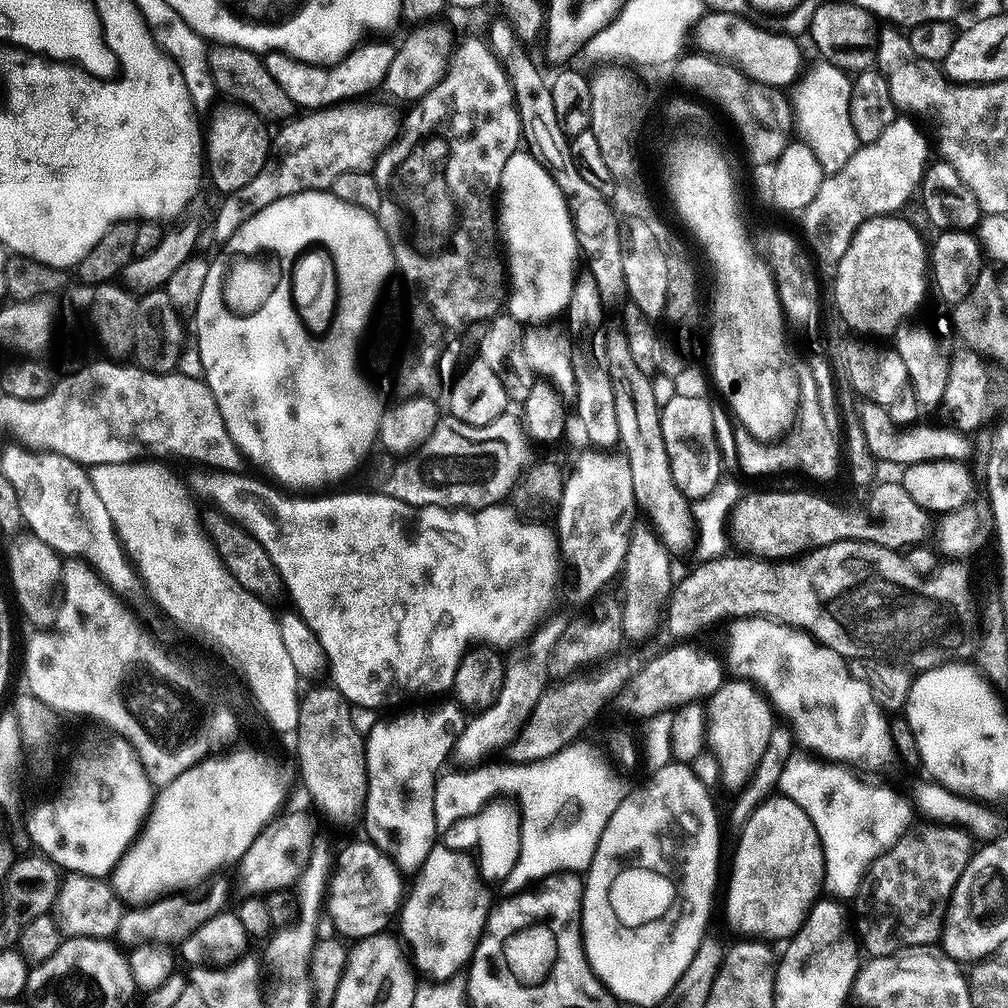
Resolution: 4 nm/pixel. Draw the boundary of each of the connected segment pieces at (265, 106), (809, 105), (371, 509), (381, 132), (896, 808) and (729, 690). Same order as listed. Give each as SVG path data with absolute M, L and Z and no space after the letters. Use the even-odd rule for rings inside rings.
M213 43L208 49L208 69L217 93L228 102L235 102L252 109L265 121L285 121L294 112L294 105L286 90L270 78L270 70L266 70L263 59L248 48L239 48L233 44Z
M820 62L809 74L807 71L807 74L800 78L791 92L790 106L794 111L794 124L796 116L796 124L800 127L799 135L804 143L814 150L824 175L833 176L850 162L858 147L854 126L850 122L852 80L849 73L843 68Z
M215 470L207 473L208 477L204 480L204 490L213 499L211 500L221 511L224 511L232 520L236 520L247 530L251 536L258 538L258 542L262 542L262 546L266 550L266 554L270 554L270 562L274 562L274 566L280 575L281 585L286 589L286 596L293 600L295 611L299 612L301 618L306 622L306 626L310 626L310 630L314 630L314 634L318 638L318 642L322 642L322 650L324 651L324 659L326 661L327 671L332 671L331 683L335 685L350 705L357 704L358 706L366 706L367 708L374 708L383 710L387 704L400 704L403 700L412 700L415 696L436 696L439 692L447 693L451 689L454 682L454 674L458 674L458 666L462 662L464 653L475 642L483 642L488 646L495 646L500 650L508 650L513 646L526 640L533 632L536 631L541 620L549 613L548 607L552 604L552 598L556 594L556 582L558 574L562 572L562 562L558 557L558 537L551 527L548 528L544 524L534 524L538 522L528 522L532 524L523 524L525 522L516 511L503 503L491 504L489 508L477 508L475 510L453 510L450 508L439 508L431 504L425 508L416 508L412 504L402 502L393 496L385 496L383 491L376 490L376 492L340 492L337 496L320 496L324 494L289 494L287 491L281 490L279 487L271 488L264 480L255 480L252 476L240 476L236 472L218 472Z
M343 104L331 108L310 110L298 120L292 118L283 125L280 133L270 140L270 155L258 178L246 182L242 190L234 190L223 197L212 232L220 242L229 240L258 210L266 210L278 198L290 198L299 192L319 192L331 189L338 174L350 170L368 170L376 163L377 156L392 143L398 131L398 116L388 108L374 104Z
M792 754L785 762L778 785L779 791L794 802L798 802L798 806L806 810L810 822L814 824L814 830L820 839L821 850L824 852L823 891L833 898L855 897L869 866L884 851L903 838L904 832L913 827L913 805L909 801L908 805L892 788L879 788L876 784L862 784L852 773L855 771L849 770L845 765L825 762L823 759L813 758L808 754L802 755L804 756Z
M739 678L725 679L722 687L707 701L708 742L710 752L720 763L720 776L735 790L744 788L752 779L759 759L774 727L774 709L767 696L755 684Z

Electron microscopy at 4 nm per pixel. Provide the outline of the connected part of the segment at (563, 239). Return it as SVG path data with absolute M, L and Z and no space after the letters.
M527 150L510 154L506 170L502 170L498 193L498 236L506 253L506 276L510 281L506 312L523 326L540 326L544 324L543 320L552 320L559 312L560 315L567 313L572 291L576 289L576 260L578 264L582 253L562 190L558 190L554 178L550 178L548 171Z

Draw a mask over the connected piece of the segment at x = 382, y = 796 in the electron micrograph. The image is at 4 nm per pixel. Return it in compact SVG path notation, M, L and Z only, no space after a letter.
M449 702L429 712L404 712L389 720L377 719L374 730L368 732L364 745L368 773L368 793L362 805L364 828L367 839L388 853L401 873L419 872L434 846L432 839L438 835L434 818L438 773L448 756L450 760L453 755L456 738L462 734L465 723L465 709Z

